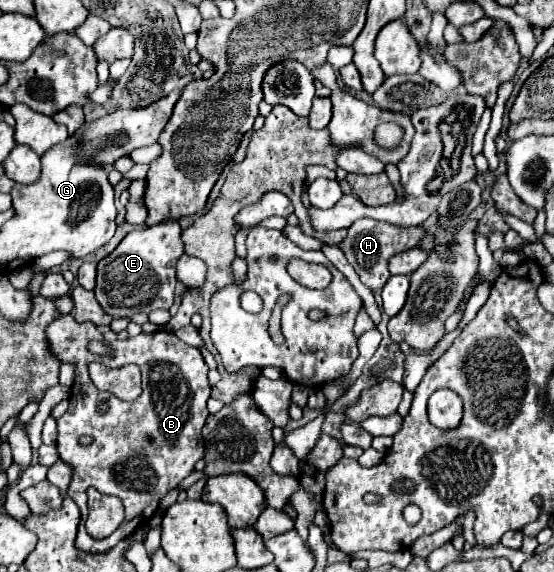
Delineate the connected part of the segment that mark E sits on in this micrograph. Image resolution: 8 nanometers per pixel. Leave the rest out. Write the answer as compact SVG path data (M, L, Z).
M166 221L144 229L130 231L120 245L102 261L98 261L96 299L112 317L132 317L138 311L170 309L176 287L176 261L184 253L178 221Z

